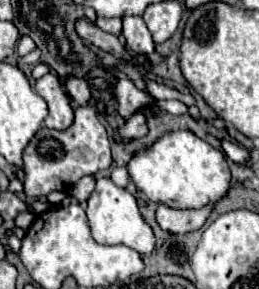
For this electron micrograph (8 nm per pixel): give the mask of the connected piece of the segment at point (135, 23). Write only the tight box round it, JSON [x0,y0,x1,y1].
[122,16,154,54]

